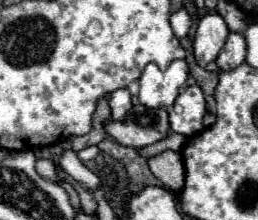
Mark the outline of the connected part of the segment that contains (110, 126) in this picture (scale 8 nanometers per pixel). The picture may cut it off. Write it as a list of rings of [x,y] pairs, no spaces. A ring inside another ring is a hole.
[[[142,104],[132,106],[124,120],[110,118],[104,122],[104,130],[108,136],[112,136],[122,146],[134,148],[144,148],[158,142],[160,138],[166,138],[168,128],[168,112],[164,108],[152,110]]]

